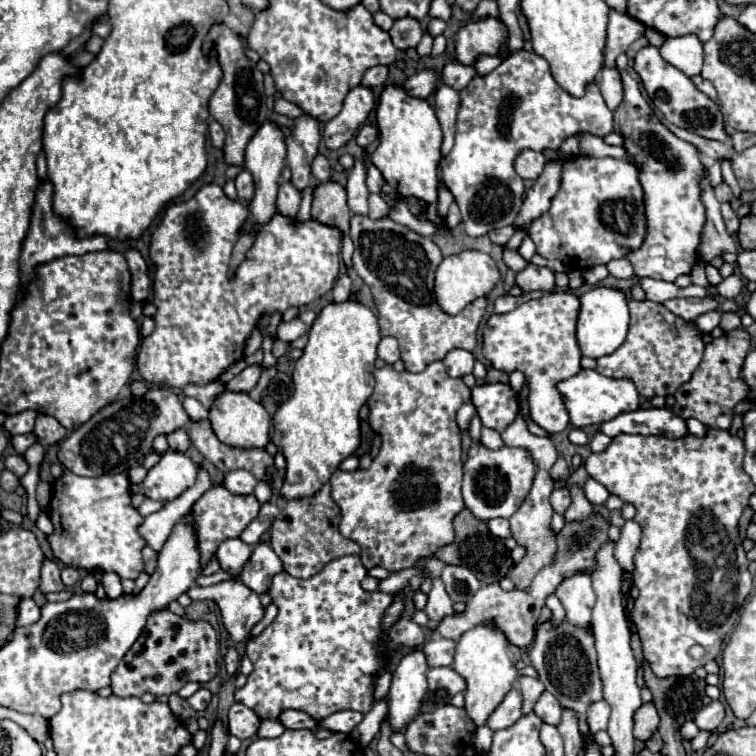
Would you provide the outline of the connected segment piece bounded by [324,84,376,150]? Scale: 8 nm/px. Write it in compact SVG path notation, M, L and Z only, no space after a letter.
M356 86L344 98L340 114L324 124L324 144L328 150L342 148L348 140L356 136L356 130L364 126L370 112L376 106L374 92L368 86Z

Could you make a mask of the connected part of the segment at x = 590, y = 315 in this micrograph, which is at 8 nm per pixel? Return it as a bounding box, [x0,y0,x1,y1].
[576,288,628,358]

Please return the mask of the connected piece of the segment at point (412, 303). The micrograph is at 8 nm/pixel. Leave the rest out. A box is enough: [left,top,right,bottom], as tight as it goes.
[350,216,486,372]

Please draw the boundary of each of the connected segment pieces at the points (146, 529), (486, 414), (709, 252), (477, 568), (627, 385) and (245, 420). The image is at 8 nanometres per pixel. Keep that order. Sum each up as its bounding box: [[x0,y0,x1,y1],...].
[[138,470,212,552],[472,384,518,432],[698,172,738,262],[436,508,514,584],[558,370,640,428],[208,388,270,448]]

